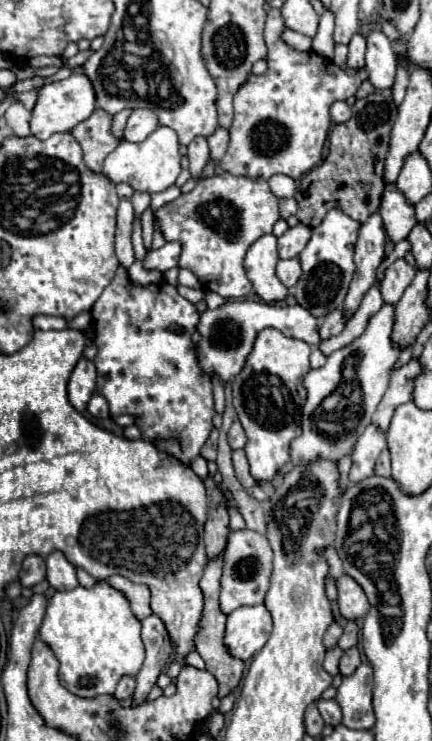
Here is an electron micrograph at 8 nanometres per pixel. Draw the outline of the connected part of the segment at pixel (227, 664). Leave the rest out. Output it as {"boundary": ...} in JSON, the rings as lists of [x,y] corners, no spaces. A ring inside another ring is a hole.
{"boundary":[[[223,553],[217,555],[215,559],[207,561],[205,575],[201,579],[201,591],[205,595],[205,609],[203,609],[203,619],[201,619],[201,625],[199,625],[199,633],[195,637],[195,649],[197,649],[197,653],[207,663],[207,671],[219,681],[219,699],[223,699],[225,695],[229,695],[231,691],[237,689],[237,685],[239,685],[239,681],[243,677],[243,669],[245,669],[245,663],[241,659],[235,659],[227,651],[227,645],[223,643],[227,615],[219,607],[219,591],[221,591],[219,583],[221,583],[221,575],[223,575]]]}

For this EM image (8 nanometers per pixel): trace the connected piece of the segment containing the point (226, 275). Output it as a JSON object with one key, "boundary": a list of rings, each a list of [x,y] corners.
{"boundary":[[[221,173],[203,179],[191,193],[157,209],[155,221],[165,241],[181,243],[179,267],[195,273],[205,291],[219,293],[225,299],[243,299],[253,289],[245,275],[243,257],[253,241],[271,233],[279,219],[277,201],[265,179]]]}

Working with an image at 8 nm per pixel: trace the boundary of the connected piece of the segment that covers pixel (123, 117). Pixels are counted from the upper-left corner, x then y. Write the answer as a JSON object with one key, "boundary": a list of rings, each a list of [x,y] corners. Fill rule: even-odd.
{"boundary":[[[125,109],[125,111],[121,111],[121,113],[117,113],[117,115],[113,117],[113,135],[115,135],[117,139],[123,137],[123,129],[125,129],[125,123],[127,123],[127,117],[129,117],[129,115],[131,115],[131,111]]]}

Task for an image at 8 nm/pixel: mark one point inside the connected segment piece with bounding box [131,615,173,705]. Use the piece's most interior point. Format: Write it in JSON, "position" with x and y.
{"position":[158,649]}

